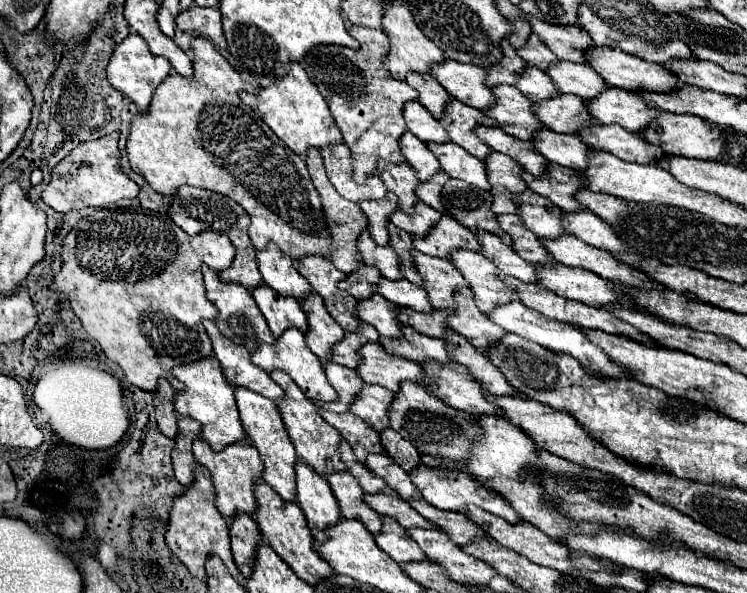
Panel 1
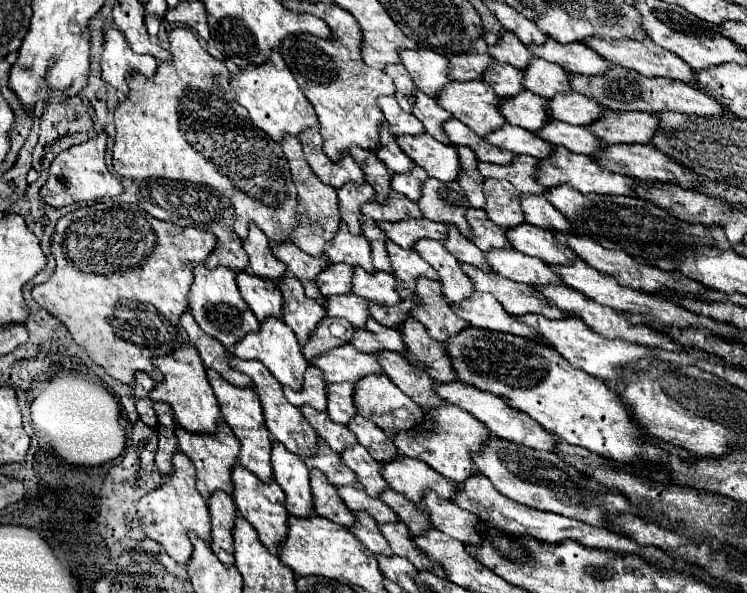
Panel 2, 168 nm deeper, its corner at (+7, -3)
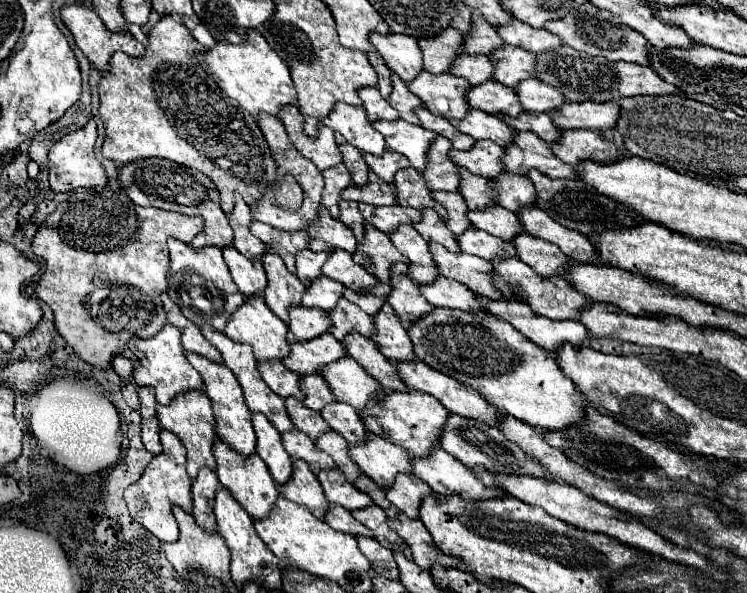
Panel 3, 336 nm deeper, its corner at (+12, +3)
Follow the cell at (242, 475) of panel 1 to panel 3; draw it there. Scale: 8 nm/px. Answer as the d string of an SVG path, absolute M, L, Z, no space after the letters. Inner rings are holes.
M200 391L180 393L180 395L176 395L176 401L172 401L170 405L158 405L156 415L160 419L162 429L168 429L174 435L178 435L178 439L186 447L190 479L198 477L200 467L208 467L208 469L216 471L216 459L214 459L214 453L212 453L212 445L218 439L218 435L216 435L216 429L214 429L212 403L204 393L200 393Z

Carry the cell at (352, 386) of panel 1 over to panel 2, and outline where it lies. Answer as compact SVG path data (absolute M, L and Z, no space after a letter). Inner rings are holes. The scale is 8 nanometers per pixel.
M307 367L305 371L305 377L303 377L303 387L301 391L295 391L295 389L289 389L287 385L283 387L283 395L285 399L295 405L295 407L301 407L301 405L311 405L313 409L317 411L325 411L327 407L327 395L325 395L325 381L323 381L323 373L319 369L313 369L313 367Z

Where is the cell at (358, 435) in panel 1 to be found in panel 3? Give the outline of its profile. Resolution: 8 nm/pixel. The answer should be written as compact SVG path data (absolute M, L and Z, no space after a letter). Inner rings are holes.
M288 397L286 399L286 409L288 415L292 419L292 423L296 425L298 431L304 431L312 441L316 441L320 435L328 433L330 427L324 421L324 417L320 415L320 411L312 411L308 409L302 401L298 401L296 397Z

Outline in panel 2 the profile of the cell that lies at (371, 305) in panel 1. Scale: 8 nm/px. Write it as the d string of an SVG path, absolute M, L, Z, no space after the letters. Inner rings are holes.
M355 293L337 295L337 297L325 297L325 313L329 317L343 317L355 327L365 327L365 321L369 319L369 309L363 297L357 297Z

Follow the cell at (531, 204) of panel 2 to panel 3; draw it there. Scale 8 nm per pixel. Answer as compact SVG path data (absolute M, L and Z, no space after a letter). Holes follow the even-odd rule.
M500 175L496 179L500 205L512 213L518 213L526 205L536 205L536 189L528 177L522 175Z

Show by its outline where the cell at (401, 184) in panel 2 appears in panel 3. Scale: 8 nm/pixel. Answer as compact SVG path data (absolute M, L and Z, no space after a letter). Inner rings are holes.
M386 151L382 157L374 157L374 155L364 155L366 163L370 165L370 169L386 183L394 183L394 175L398 169L408 167L408 159L404 159L404 155L396 153L396 151Z

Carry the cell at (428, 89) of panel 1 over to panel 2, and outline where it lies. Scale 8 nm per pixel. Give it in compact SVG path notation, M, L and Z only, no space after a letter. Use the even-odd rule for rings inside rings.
M401 63L387 65L387 67L385 67L385 73L393 79L393 83L395 83L395 87L397 87L395 99L397 99L397 103L399 103L399 107L409 113L409 111L413 109L413 99L415 99L415 85L413 85L409 73L403 69Z

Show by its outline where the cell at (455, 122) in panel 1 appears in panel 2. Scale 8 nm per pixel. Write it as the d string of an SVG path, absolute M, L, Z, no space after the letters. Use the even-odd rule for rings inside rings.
M417 91L415 93L415 105L413 105L413 111L411 111L425 127L425 131L437 139L437 141L443 141L443 143L449 143L449 139L445 137L445 131L443 131L443 123L447 119L451 119L451 113L447 113L445 109L441 109L433 97L427 97L425 93Z

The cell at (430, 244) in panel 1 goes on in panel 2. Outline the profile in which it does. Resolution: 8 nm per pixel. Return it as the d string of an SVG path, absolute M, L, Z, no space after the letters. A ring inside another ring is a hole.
M425 217L421 219L405 219L399 223L379 223L379 227L385 231L385 235L397 243L403 249L411 249L413 243L417 239L435 239L435 241L443 241L447 227L443 223L435 223L429 221Z

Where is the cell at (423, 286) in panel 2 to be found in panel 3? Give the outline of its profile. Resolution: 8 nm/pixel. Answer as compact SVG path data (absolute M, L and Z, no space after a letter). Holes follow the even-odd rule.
M396 263L390 271L390 285L392 293L388 295L388 303L396 311L402 323L416 323L430 311L434 311L434 305L430 305L424 295L420 293L420 285L414 283L408 277L408 265L406 263Z

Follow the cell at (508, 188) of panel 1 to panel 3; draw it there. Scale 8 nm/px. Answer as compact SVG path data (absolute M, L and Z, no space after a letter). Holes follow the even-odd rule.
M446 137L436 139L428 151L428 171L424 171L424 179L432 189L442 191L458 191L460 189L460 167L450 159L448 151L452 149L452 143Z

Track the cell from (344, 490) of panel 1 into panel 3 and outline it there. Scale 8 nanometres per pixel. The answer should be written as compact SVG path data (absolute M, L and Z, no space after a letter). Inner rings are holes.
M294 461L294 473L292 473L292 483L288 487L280 487L282 495L298 505L306 505L316 517L324 519L328 515L328 499L320 487L320 481L316 475L310 471L308 463L304 461Z

